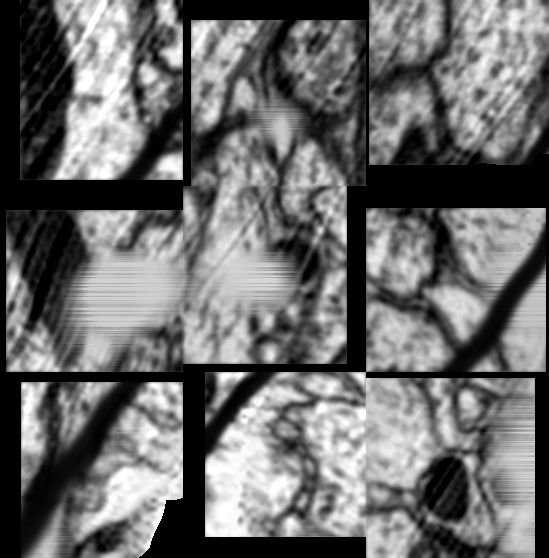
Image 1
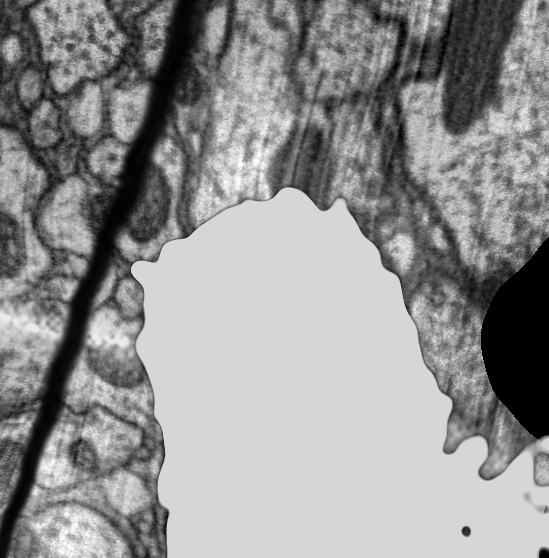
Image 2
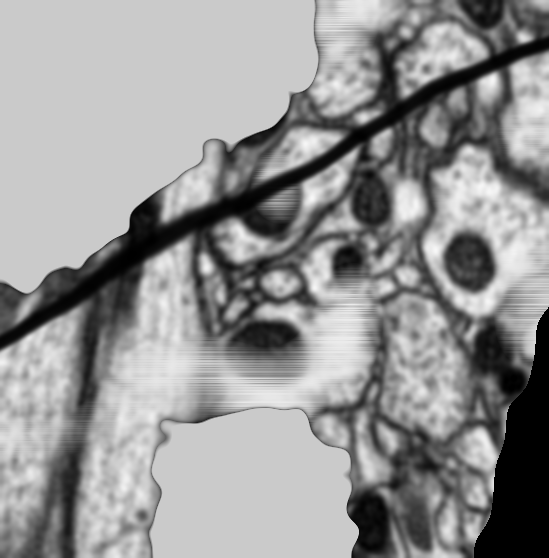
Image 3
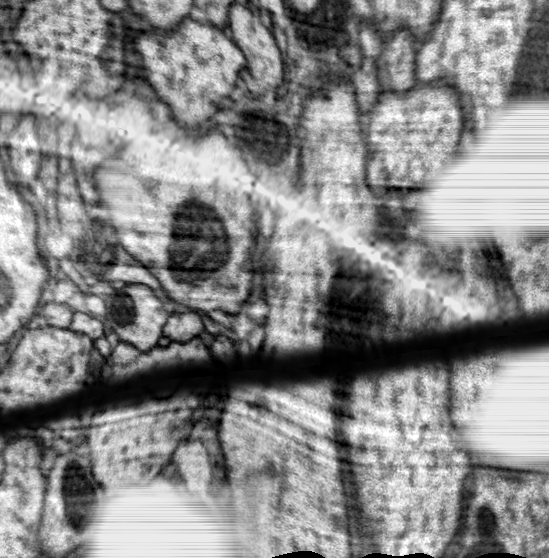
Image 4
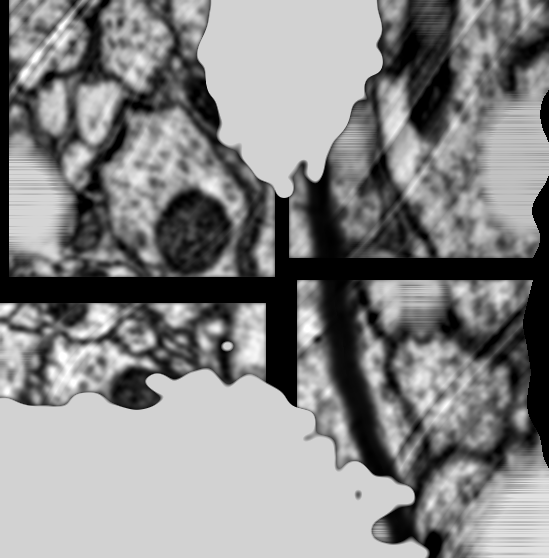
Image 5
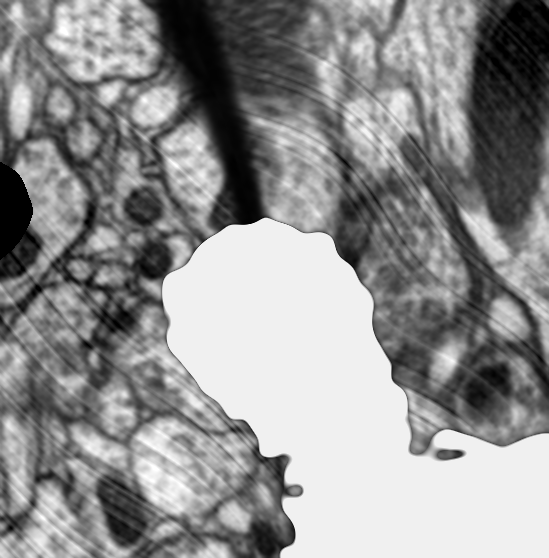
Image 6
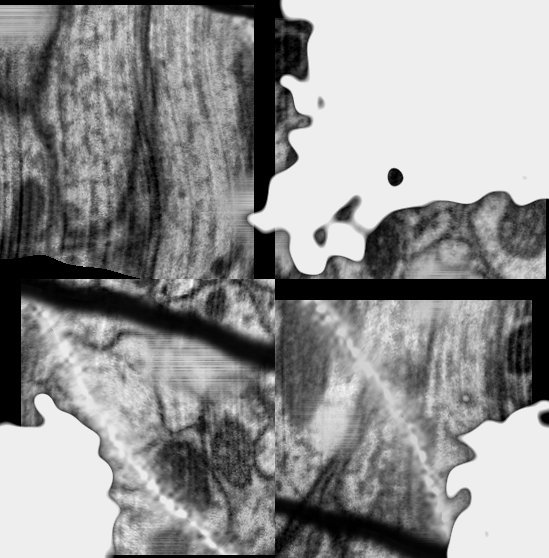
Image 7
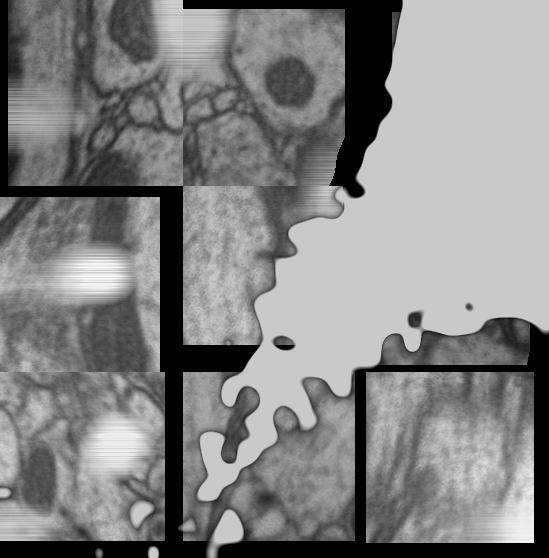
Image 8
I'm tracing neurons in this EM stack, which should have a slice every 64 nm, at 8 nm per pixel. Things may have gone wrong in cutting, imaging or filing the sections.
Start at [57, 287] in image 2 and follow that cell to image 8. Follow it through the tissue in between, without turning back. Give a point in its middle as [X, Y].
[226, 100]

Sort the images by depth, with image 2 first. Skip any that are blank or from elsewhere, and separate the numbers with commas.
2, 5, 7, 3, 1, 4, 8, 6

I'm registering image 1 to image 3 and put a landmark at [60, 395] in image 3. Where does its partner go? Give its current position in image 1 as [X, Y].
[30, 415]

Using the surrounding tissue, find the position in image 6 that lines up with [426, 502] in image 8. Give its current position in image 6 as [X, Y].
[411, 170]

